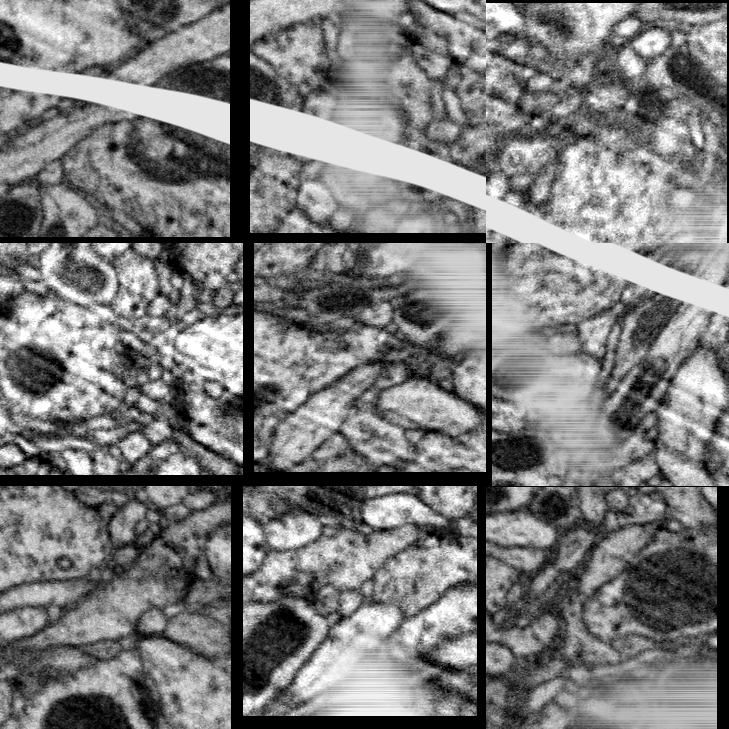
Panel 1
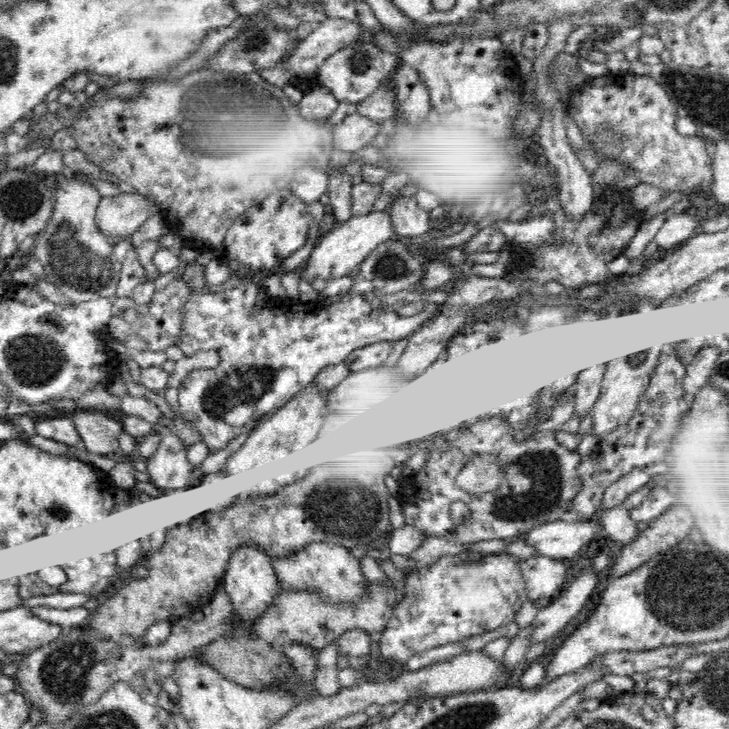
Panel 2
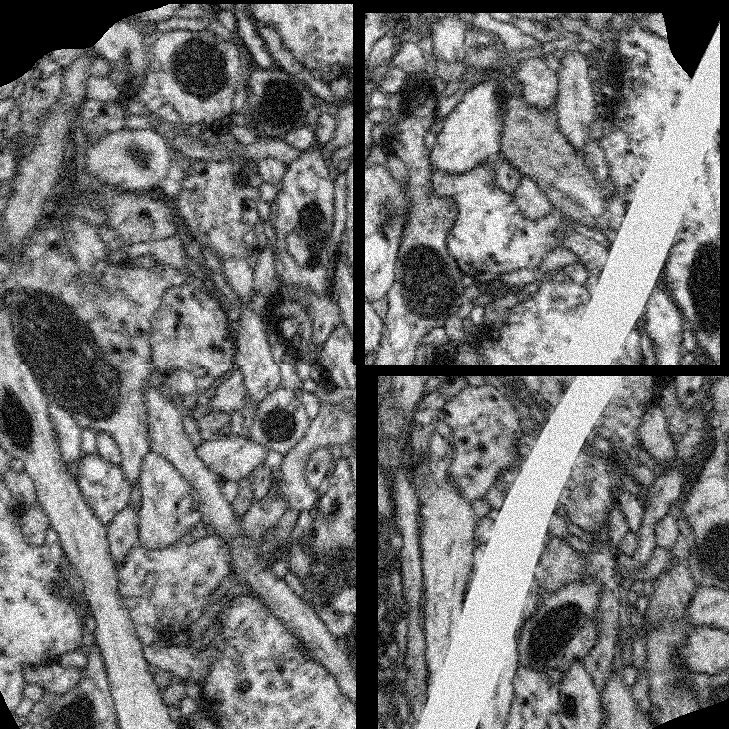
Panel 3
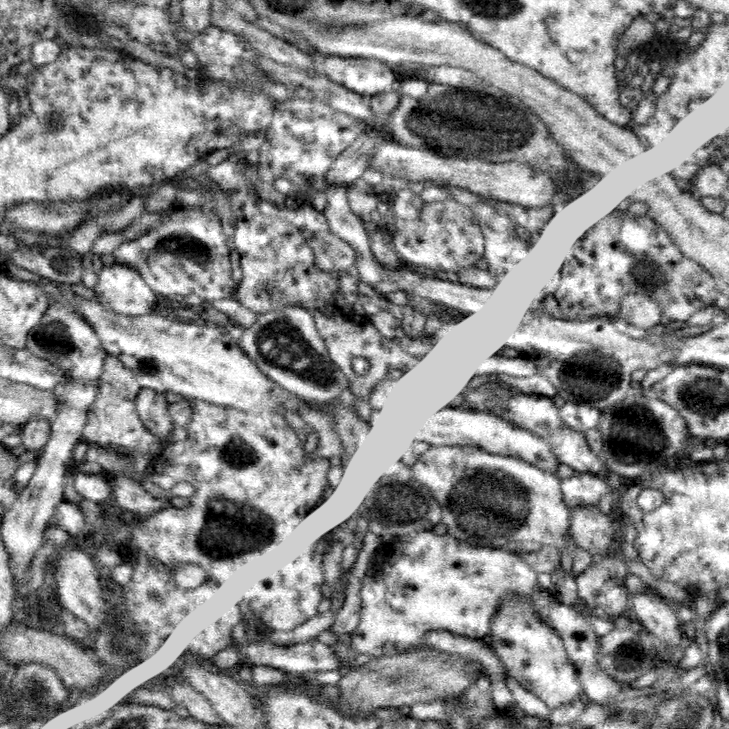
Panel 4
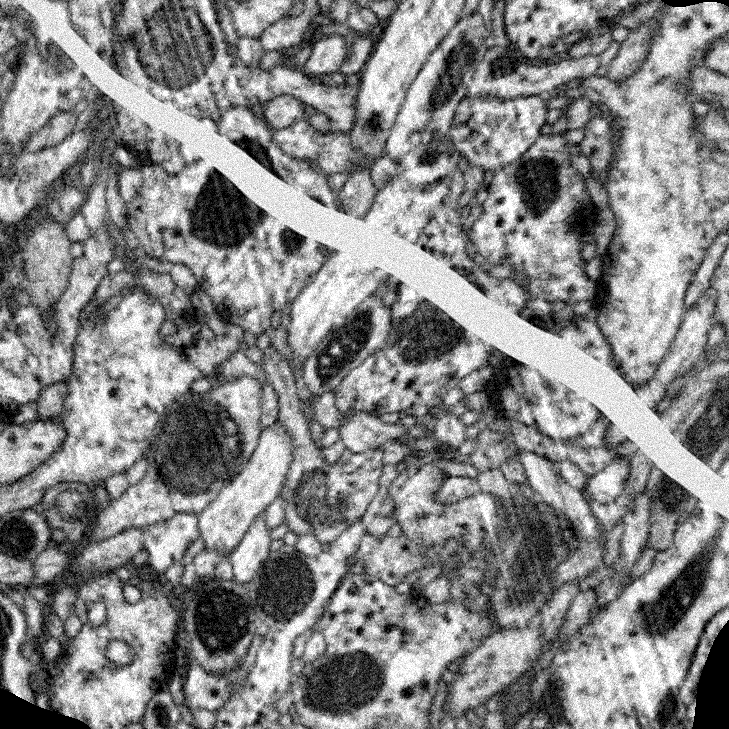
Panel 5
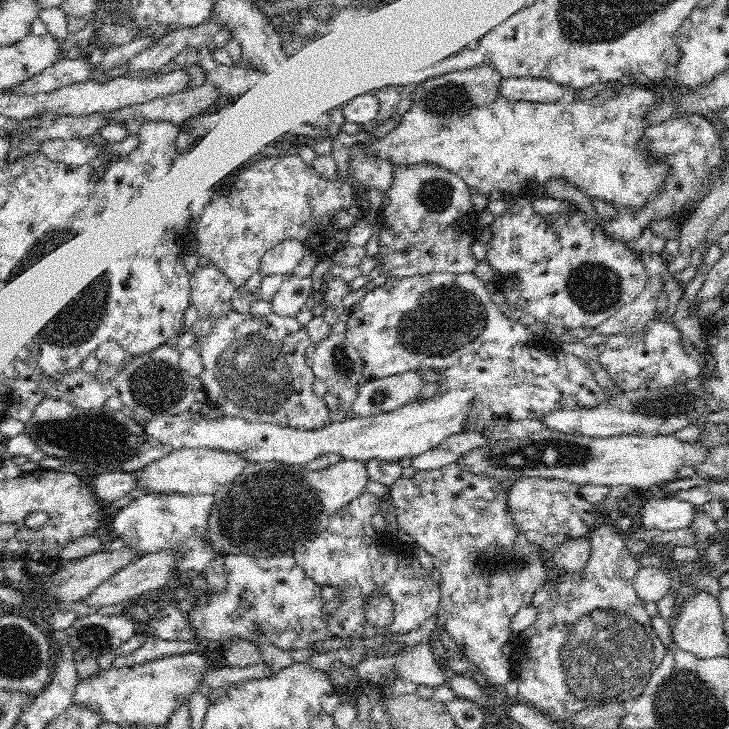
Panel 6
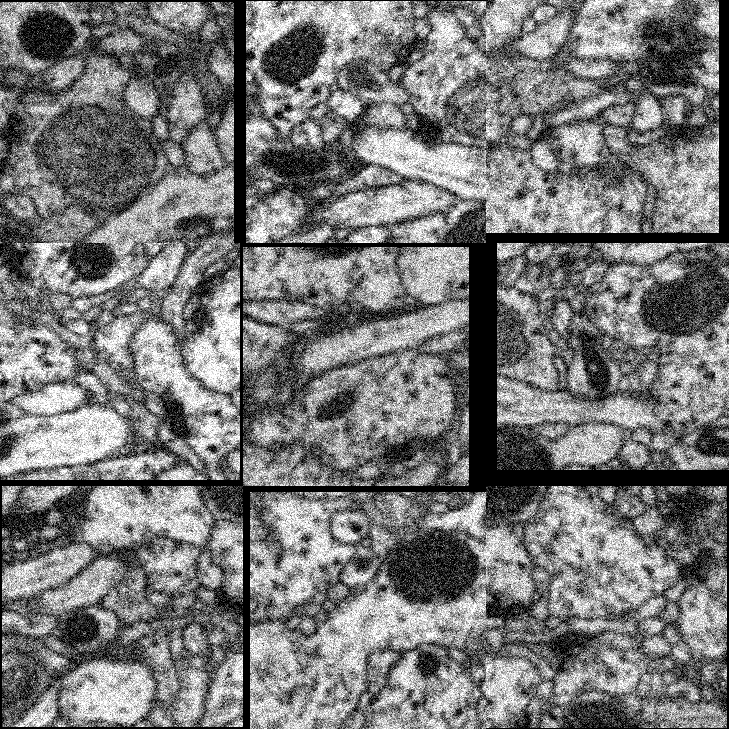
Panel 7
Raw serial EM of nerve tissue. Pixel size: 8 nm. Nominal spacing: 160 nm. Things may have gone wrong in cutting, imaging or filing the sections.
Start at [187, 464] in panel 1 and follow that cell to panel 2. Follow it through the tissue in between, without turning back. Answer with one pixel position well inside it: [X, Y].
[169, 468]

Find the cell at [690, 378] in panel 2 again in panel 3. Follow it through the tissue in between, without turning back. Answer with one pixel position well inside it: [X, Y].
[577, 650]

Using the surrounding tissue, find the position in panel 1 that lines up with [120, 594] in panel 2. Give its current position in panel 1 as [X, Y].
[101, 586]

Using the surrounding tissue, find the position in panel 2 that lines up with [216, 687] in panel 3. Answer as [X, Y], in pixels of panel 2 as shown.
[584, 77]

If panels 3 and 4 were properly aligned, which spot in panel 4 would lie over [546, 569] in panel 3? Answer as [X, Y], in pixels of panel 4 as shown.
[114, 387]

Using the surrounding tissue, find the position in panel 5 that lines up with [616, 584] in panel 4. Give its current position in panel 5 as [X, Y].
[86, 534]

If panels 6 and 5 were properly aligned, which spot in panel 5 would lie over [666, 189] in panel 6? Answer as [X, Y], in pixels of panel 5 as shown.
[656, 134]

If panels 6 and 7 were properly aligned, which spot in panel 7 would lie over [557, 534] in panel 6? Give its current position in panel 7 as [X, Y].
[52, 35]

